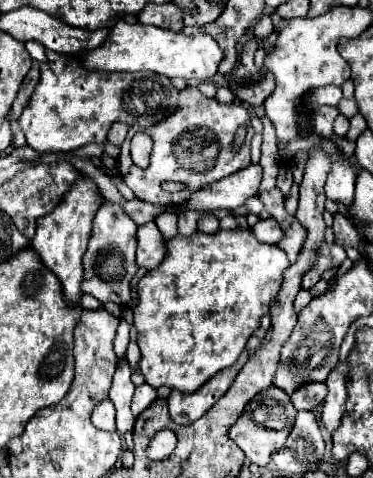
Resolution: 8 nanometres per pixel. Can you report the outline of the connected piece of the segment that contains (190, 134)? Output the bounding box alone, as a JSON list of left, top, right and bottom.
[118,86,254,202]

